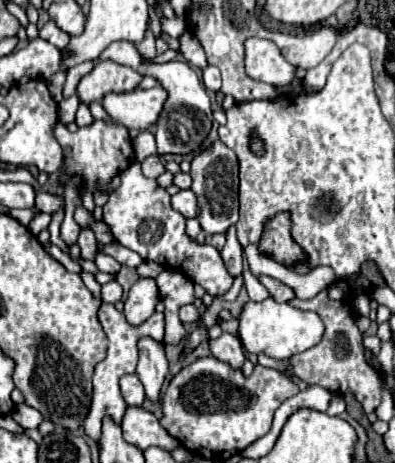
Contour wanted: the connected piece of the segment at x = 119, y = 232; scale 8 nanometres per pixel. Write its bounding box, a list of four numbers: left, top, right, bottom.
[103,162,233,296]

